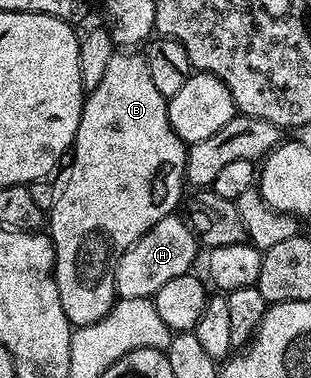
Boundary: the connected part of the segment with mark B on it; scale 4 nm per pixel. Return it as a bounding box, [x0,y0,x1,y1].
[46,50,188,326]

